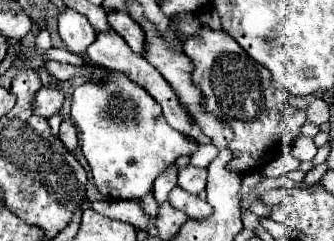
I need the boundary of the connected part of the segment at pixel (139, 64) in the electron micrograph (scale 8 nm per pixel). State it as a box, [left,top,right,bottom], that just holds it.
[86,32,212,144]

